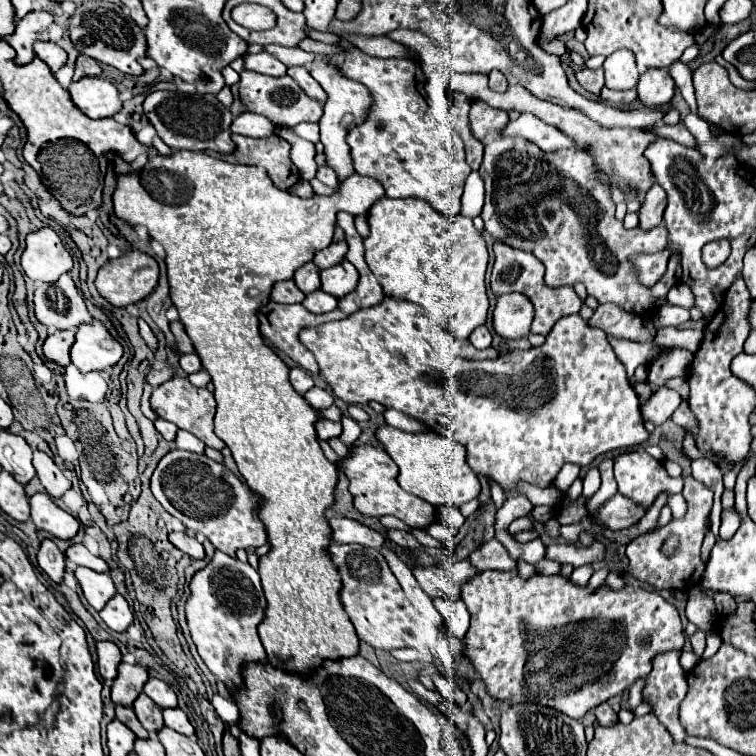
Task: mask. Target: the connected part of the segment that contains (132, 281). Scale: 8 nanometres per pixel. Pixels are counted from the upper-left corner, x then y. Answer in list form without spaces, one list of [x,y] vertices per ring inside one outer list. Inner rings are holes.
[[[140,251],[108,261],[96,277],[96,289],[114,307],[128,307],[148,297],[158,281],[158,263]]]

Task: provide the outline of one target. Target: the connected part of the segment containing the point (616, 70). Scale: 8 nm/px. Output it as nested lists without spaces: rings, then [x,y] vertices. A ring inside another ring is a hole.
[[[626,49],[616,51],[606,57],[604,73],[606,73],[608,89],[626,91],[626,89],[634,89],[638,83],[638,69],[634,63],[634,55]]]

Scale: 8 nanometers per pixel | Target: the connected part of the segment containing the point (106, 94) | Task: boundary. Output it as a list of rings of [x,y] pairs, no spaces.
[[[82,77],[68,87],[72,103],[90,119],[112,117],[122,109],[118,89],[102,77]]]

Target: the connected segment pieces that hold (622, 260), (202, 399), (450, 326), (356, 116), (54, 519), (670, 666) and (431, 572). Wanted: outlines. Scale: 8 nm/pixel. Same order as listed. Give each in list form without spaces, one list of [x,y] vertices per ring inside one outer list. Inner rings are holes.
[[[472,101],[468,117],[472,135],[484,145],[484,161],[478,169],[480,177],[486,183],[486,203],[480,213],[480,217],[484,219],[484,227],[494,239],[518,247],[522,251],[528,251],[536,259],[540,259],[542,265],[546,267],[544,283],[548,287],[584,283],[588,295],[596,297],[598,303],[616,303],[622,309],[644,317],[658,305],[654,301],[664,299],[670,287],[680,284],[682,268],[678,263],[678,257],[672,257],[668,261],[666,273],[654,287],[646,287],[638,281],[630,255],[662,251],[662,247],[666,247],[666,229],[658,225],[652,231],[642,229],[626,231],[622,223],[614,219],[614,201],[610,197],[610,187],[606,183],[600,183],[602,173],[594,169],[594,161],[590,159],[590,155],[586,155],[586,151],[558,149],[546,153],[534,143],[528,143],[526,139],[506,139],[500,135],[500,129],[508,121],[508,113],[502,109],[494,109],[482,101]]]
[[[172,377],[170,381],[158,385],[154,391],[152,391],[152,409],[156,411],[158,417],[166,419],[166,421],[172,421],[178,429],[184,429],[192,435],[196,435],[202,443],[206,443],[208,447],[214,447],[214,449],[222,449],[226,447],[224,441],[212,431],[212,419],[214,419],[214,413],[216,413],[216,401],[214,401],[214,395],[208,391],[208,389],[200,389],[200,387],[194,387],[188,379],[182,379],[182,377]]]
[[[382,197],[380,201],[376,201],[370,207],[366,219],[370,225],[370,235],[364,239],[364,249],[366,249],[364,257],[386,295],[420,305],[430,321],[454,333],[456,339],[466,339],[478,325],[486,323],[488,297],[486,297],[484,275],[488,265],[488,251],[486,251],[486,241],[474,229],[472,219],[462,215],[456,217],[442,215],[422,199],[400,201],[390,197]]]
[[[318,57],[312,63],[310,75],[328,93],[328,101],[324,105],[324,115],[318,121],[318,125],[320,125],[320,141],[324,145],[324,155],[328,159],[328,165],[338,173],[338,177],[342,181],[344,177],[348,177],[350,173],[354,173],[352,159],[350,159],[350,147],[346,145],[346,131],[352,125],[362,123],[362,119],[366,117],[366,111],[370,107],[370,95],[366,93],[366,87],[362,87],[360,83],[354,83],[352,79],[342,79],[342,75],[338,75],[334,71],[334,67],[330,67],[328,63],[322,63],[322,57]]]
[[[46,491],[30,497],[30,519],[38,529],[44,529],[58,539],[72,539],[80,527],[80,523],[60,509]]]
[[[668,651],[656,655],[654,667],[644,681],[646,685],[642,689],[642,701],[652,705],[652,715],[658,717],[674,741],[684,743],[686,731],[674,715],[674,709],[678,709],[678,703],[688,693],[688,681],[686,671],[680,665],[680,653]]]
[[[456,561],[452,563],[448,569],[440,567],[440,569],[430,569],[431,566],[414,567],[414,577],[418,581],[418,585],[432,597],[444,597],[448,601],[458,601],[462,595],[462,585],[466,585],[474,575],[478,575],[480,571],[468,561]]]

